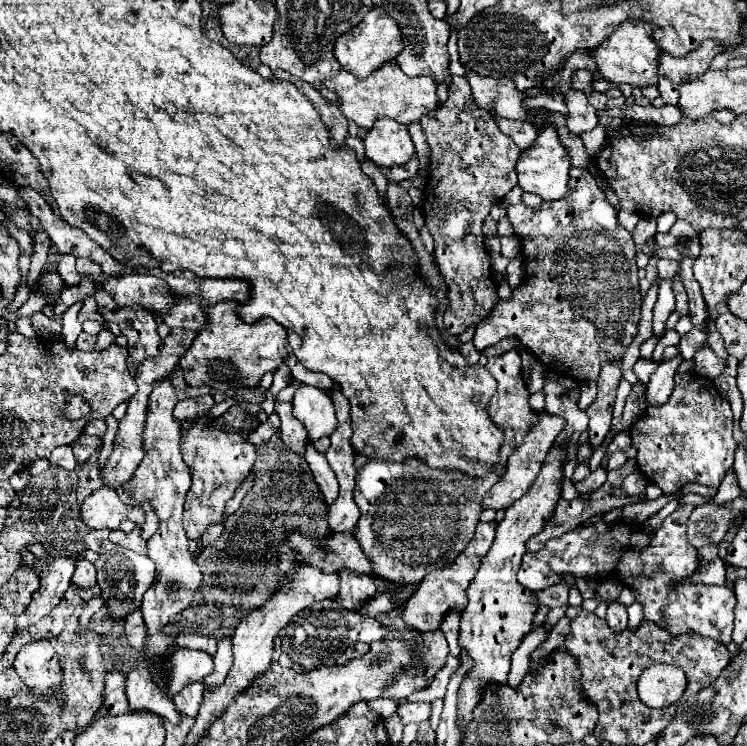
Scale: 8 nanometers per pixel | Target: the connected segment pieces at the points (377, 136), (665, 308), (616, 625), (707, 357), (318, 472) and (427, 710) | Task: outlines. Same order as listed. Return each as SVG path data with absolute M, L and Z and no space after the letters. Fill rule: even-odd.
M375 120L375 128L367 130L363 142L365 156L381 168L407 164L407 160L415 154L407 126L395 120Z
M659 280L659 296L653 308L653 332L659 334L659 338L663 338L665 322L673 310L675 310L675 294L671 290L671 282Z
M611 604L607 608L605 622L613 632L623 632L627 628L627 608L623 604Z
M709 346L701 348L701 352L697 352L693 360L695 360L695 372L711 380L715 380L725 368L725 362Z
M309 442L305 452L305 459L309 466L311 466L311 472L315 476L315 482L323 494L323 500L329 504L333 504L339 496L339 486L337 486L337 478L335 478L335 472L331 470L331 466L327 464L327 458L325 454L317 452L313 444Z
M405 702L399 706L399 716L401 716L403 724L425 722L431 716L431 704L427 704L427 702L415 702L415 704Z

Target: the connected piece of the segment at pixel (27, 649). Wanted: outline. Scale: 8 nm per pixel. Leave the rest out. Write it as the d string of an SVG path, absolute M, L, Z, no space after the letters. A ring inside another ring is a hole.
M47 640L23 646L13 668L27 690L37 698L49 700L57 690L61 690L59 656Z

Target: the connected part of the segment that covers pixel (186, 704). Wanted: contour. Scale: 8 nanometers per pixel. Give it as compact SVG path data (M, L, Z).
M203 682L187 684L187 688L183 688L179 694L175 694L173 702L179 712L183 712L187 716L197 716L197 710L203 702Z

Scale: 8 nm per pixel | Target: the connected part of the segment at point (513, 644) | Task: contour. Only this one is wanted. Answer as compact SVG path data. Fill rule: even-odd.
M551 446L547 460L531 484L529 492L521 496L511 508L507 508L503 522L497 524L495 542L489 554L483 558L475 580L467 588L467 608L461 614L461 630L459 630L459 648L473 658L471 672L463 678L461 694L459 694L459 728L465 730L471 722L471 710L479 704L479 692L487 688L487 684L501 684L507 680L511 654L517 650L521 640L531 632L531 620L537 610L535 594L523 588L517 582L517 570L521 564L521 556L527 552L525 542L543 530L547 524L547 516L551 516L551 508L561 498L561 482L563 482L563 452Z

